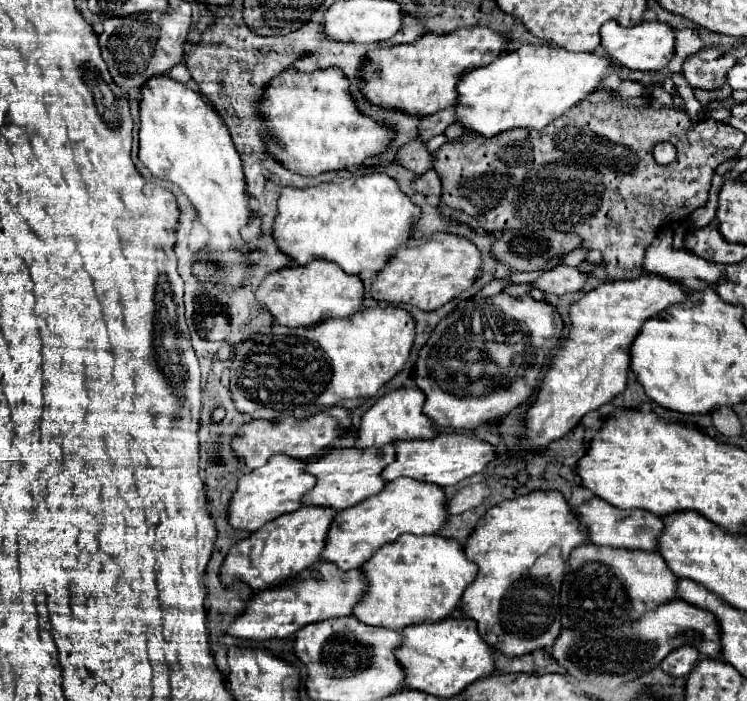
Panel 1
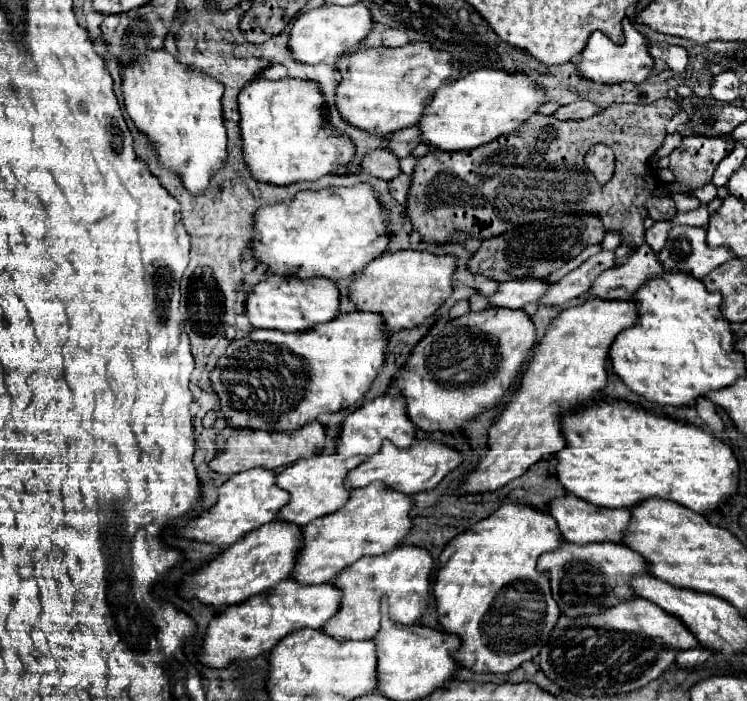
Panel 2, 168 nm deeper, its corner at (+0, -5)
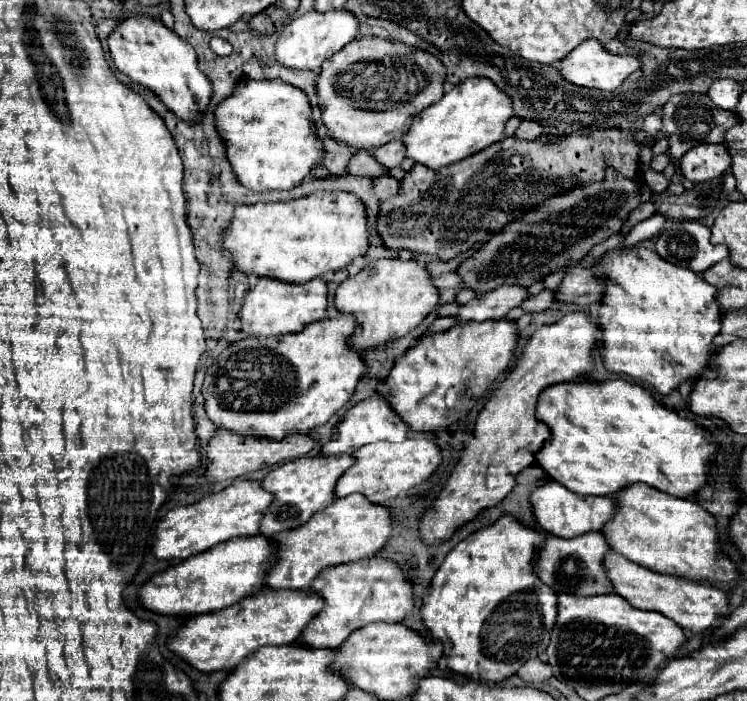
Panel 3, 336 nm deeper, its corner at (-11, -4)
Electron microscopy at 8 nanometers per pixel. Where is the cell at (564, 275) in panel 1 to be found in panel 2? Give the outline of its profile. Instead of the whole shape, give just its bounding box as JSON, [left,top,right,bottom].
[490,276,550,308]

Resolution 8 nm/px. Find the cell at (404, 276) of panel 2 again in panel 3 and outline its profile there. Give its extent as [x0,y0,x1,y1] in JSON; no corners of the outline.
[335,259,439,351]

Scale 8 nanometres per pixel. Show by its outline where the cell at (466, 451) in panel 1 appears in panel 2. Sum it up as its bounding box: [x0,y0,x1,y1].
[348,440,464,494]

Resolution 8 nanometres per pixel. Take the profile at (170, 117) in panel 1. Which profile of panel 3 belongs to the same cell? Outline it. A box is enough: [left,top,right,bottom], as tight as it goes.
[107,15,211,121]

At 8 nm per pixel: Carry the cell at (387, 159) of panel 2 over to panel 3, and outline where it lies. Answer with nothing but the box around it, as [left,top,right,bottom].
[347,151,385,177]

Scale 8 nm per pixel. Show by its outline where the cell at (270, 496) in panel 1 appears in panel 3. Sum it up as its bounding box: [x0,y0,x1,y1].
[151,479,271,561]

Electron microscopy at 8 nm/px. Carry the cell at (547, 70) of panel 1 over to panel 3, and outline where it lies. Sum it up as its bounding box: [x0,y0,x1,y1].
[403,79,511,171]

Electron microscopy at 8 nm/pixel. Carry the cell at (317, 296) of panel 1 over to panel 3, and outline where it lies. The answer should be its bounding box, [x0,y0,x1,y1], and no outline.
[237,279,327,335]

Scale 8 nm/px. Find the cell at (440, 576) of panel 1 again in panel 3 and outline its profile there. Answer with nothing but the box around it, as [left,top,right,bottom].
[299,557,413,649]

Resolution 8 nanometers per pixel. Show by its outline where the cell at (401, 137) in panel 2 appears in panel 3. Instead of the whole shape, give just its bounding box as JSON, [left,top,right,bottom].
[371,141,403,167]

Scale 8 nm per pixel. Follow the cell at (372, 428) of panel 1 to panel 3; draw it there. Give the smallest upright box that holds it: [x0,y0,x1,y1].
[321,395,409,455]

